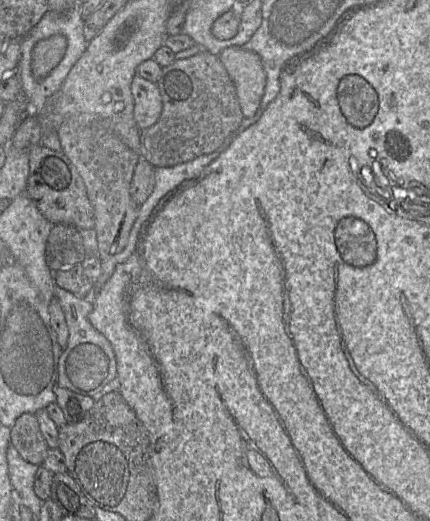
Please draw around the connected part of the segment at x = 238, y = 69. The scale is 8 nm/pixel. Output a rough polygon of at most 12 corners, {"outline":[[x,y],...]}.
{"outline":[[241,46],[217,54],[243,118],[257,112],[266,86],[260,56]]}

